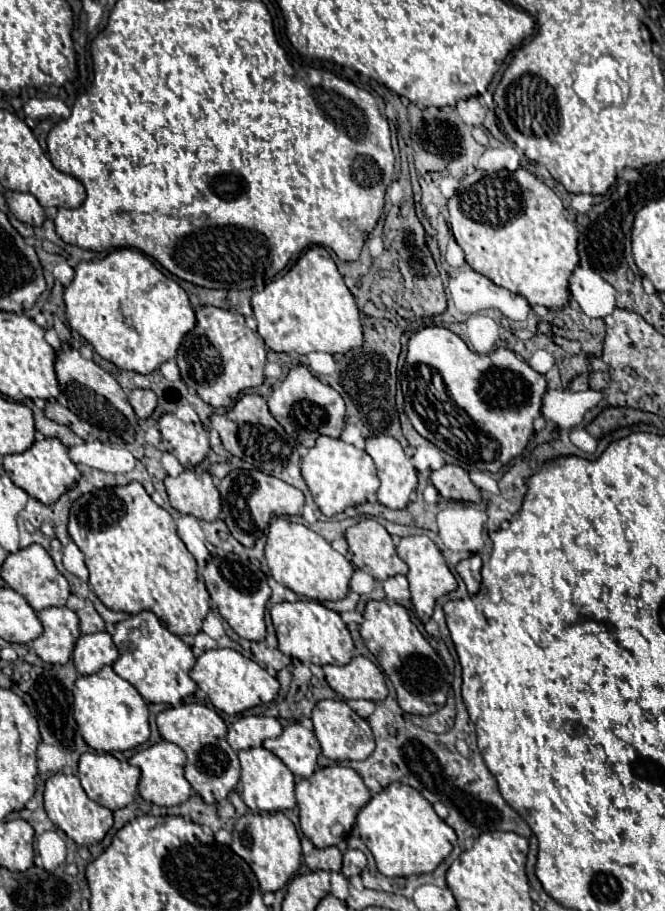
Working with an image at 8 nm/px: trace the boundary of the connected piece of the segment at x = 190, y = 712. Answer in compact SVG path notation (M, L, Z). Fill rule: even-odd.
M183 704L179 708L167 708L157 716L157 726L165 740L177 744L187 754L185 778L207 804L217 804L231 790L235 790L241 776L239 758L237 752L227 744L227 726L213 708L207 708L203 704Z

